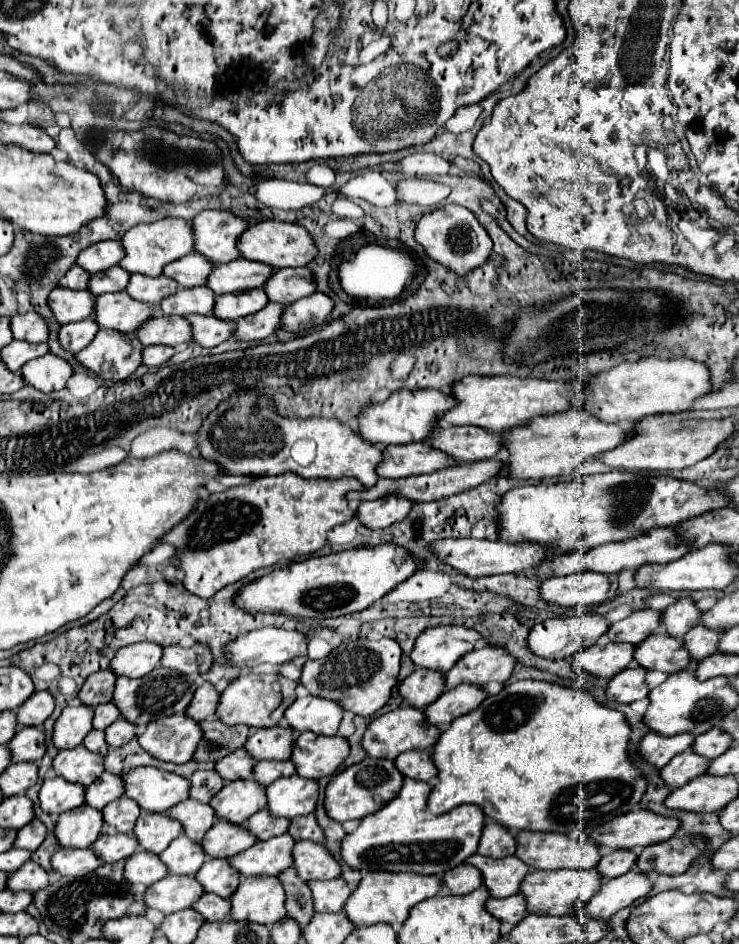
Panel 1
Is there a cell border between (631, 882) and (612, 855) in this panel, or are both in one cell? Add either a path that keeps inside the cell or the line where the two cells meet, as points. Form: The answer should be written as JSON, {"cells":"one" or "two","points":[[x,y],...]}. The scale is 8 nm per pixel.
{"cells":"two","points":[[603,880],[610,881],[611,878],[621,877],[623,874],[626,874],[627,872],[629,872],[629,870],[632,870],[635,867]]}

